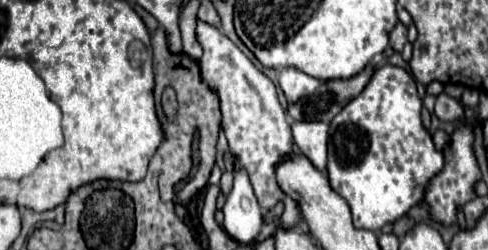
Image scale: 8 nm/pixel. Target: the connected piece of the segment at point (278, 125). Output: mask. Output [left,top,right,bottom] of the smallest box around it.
[197,20,301,228]

